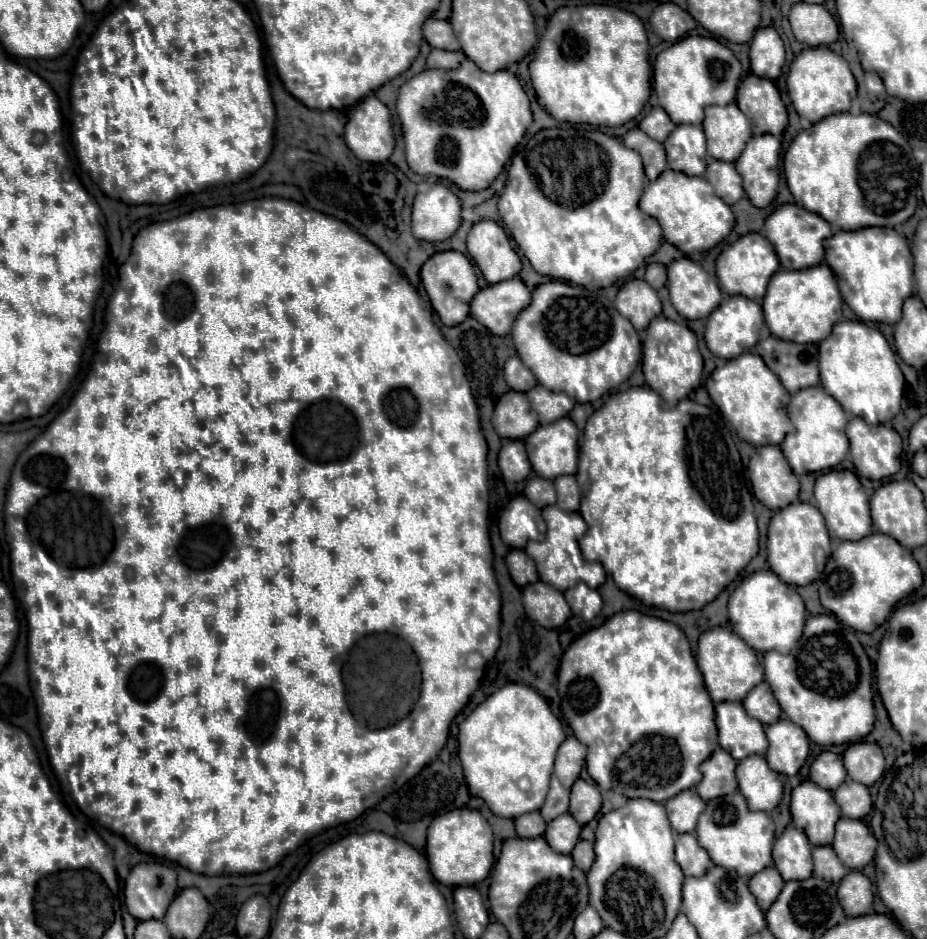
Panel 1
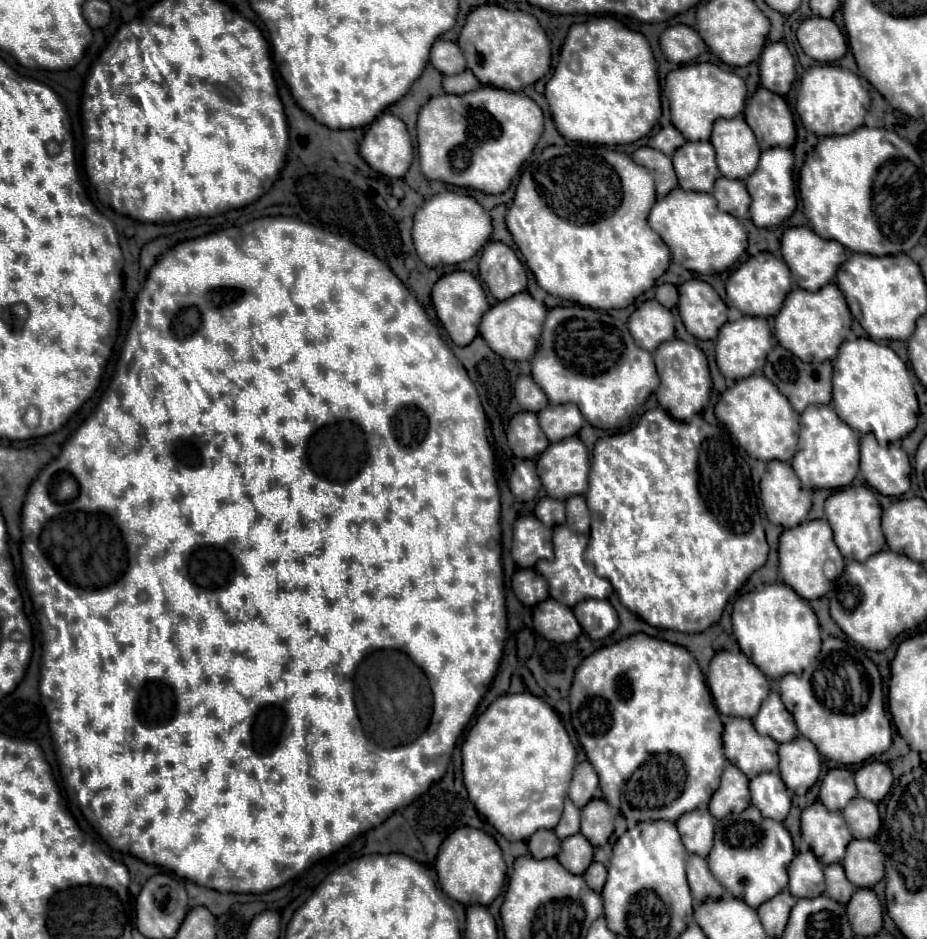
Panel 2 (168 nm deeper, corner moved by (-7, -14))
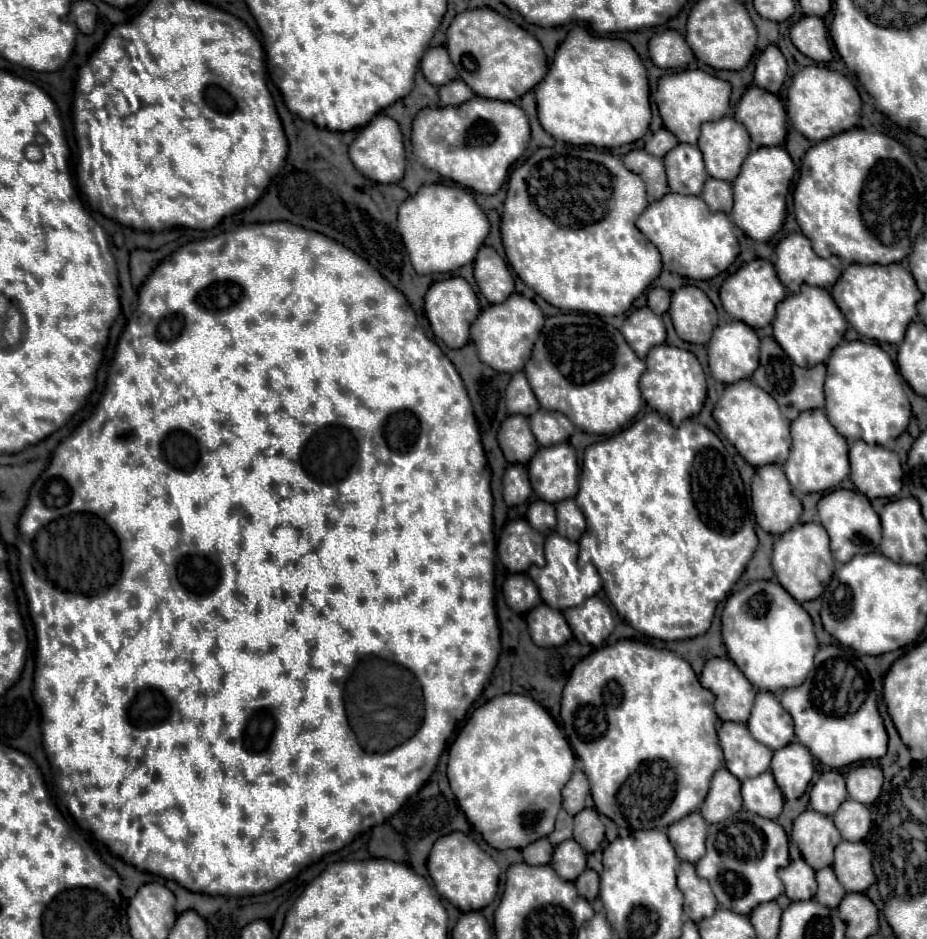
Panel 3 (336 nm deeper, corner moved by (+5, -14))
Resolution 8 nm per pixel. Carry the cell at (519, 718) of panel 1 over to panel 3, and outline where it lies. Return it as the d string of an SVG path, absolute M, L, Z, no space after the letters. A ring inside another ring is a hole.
M505 693L481 705L449 749L447 779L459 807L483 839L499 849L523 849L535 839L547 837L555 829L555 817L561 809L561 789L575 767L575 753L559 731L551 715L531 697Z

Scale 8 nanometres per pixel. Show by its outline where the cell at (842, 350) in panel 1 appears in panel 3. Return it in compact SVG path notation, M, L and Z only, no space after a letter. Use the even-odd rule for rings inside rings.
M845 341L833 349L827 361L825 397L825 413L845 439L863 439L865 443L885 445L891 439L897 439L911 419L911 405L901 387L901 375L891 357L875 343Z

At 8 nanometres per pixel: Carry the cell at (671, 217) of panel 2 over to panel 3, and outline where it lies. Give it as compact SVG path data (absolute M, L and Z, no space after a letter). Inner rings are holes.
M667 193L663 199L653 201L647 207L647 211L643 211L643 215L637 219L637 227L659 249L659 253L663 257L663 269L669 269L671 273L677 273L681 277L703 279L703 281L713 279L719 273L727 271L731 267L731 263L737 259L737 255L739 255L739 241L737 241L737 237L733 233L733 223L729 221L729 217L725 213L721 213L721 211L719 213L709 211L709 207L697 195Z

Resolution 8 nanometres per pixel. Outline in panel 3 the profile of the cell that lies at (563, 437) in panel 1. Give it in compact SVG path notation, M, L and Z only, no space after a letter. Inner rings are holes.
M569 443L541 447L529 463L529 477L537 497L547 503L559 503L575 497L579 487L575 449Z

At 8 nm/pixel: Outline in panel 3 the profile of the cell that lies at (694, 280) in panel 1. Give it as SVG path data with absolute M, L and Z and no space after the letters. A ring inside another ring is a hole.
M693 285L673 291L669 315L677 335L687 343L705 345L717 325L715 305L699 287Z

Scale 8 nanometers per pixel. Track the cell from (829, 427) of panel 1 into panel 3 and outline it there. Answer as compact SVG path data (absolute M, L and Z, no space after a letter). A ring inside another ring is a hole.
M823 409L803 411L795 421L791 421L791 455L785 461L785 475L795 493L819 493L837 487L849 475L849 455L847 441L831 427Z

